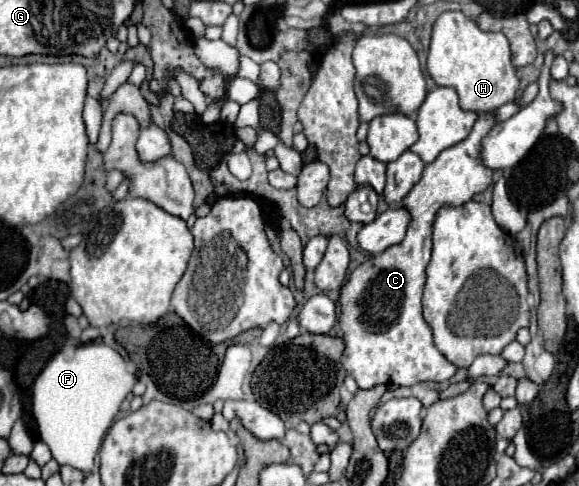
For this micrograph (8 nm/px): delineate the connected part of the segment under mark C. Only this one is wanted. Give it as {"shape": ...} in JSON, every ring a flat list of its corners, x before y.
{"shape":[[480,115,470,135,444,149,426,165,422,179,402,199,402,207,410,213,406,237,398,243,366,259,354,269,340,289,340,331,344,339,342,365,360,389,374,385,416,385,422,381,446,381,456,367,434,347,432,329,422,317,422,291,426,283,426,265,432,249,432,223,436,211,444,205,464,205,476,193,492,183,492,171,480,163,480,141,494,125,494,115]]}

